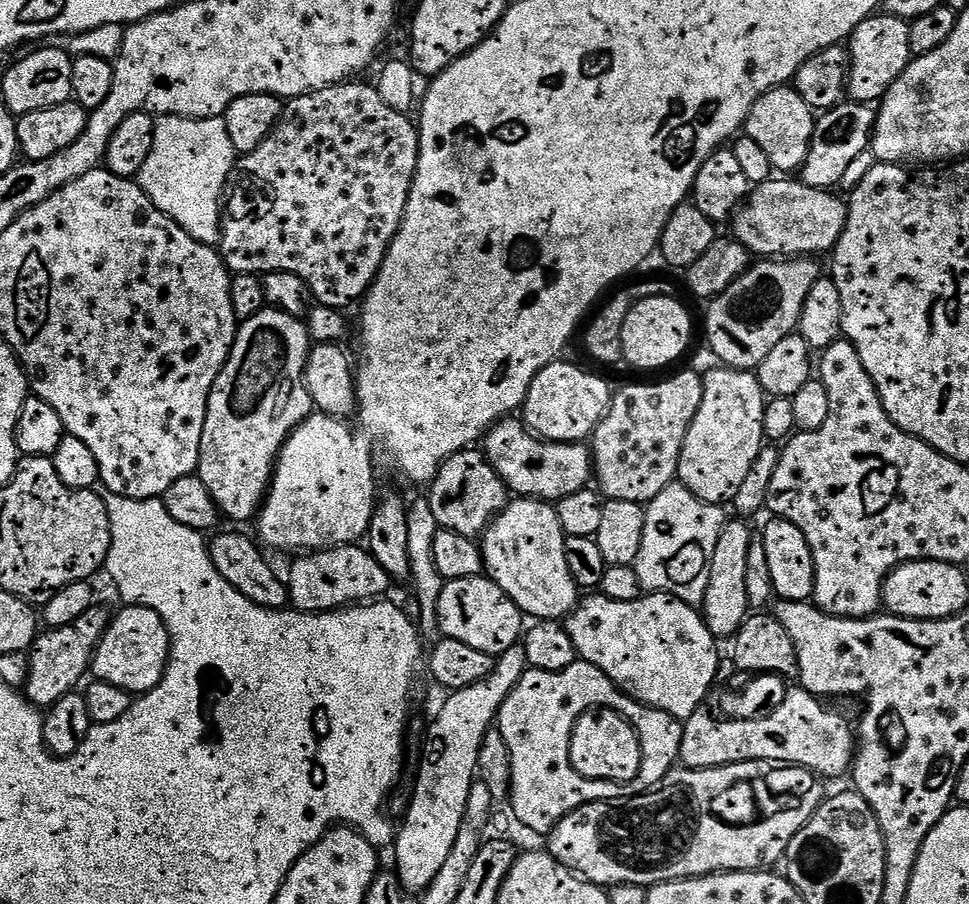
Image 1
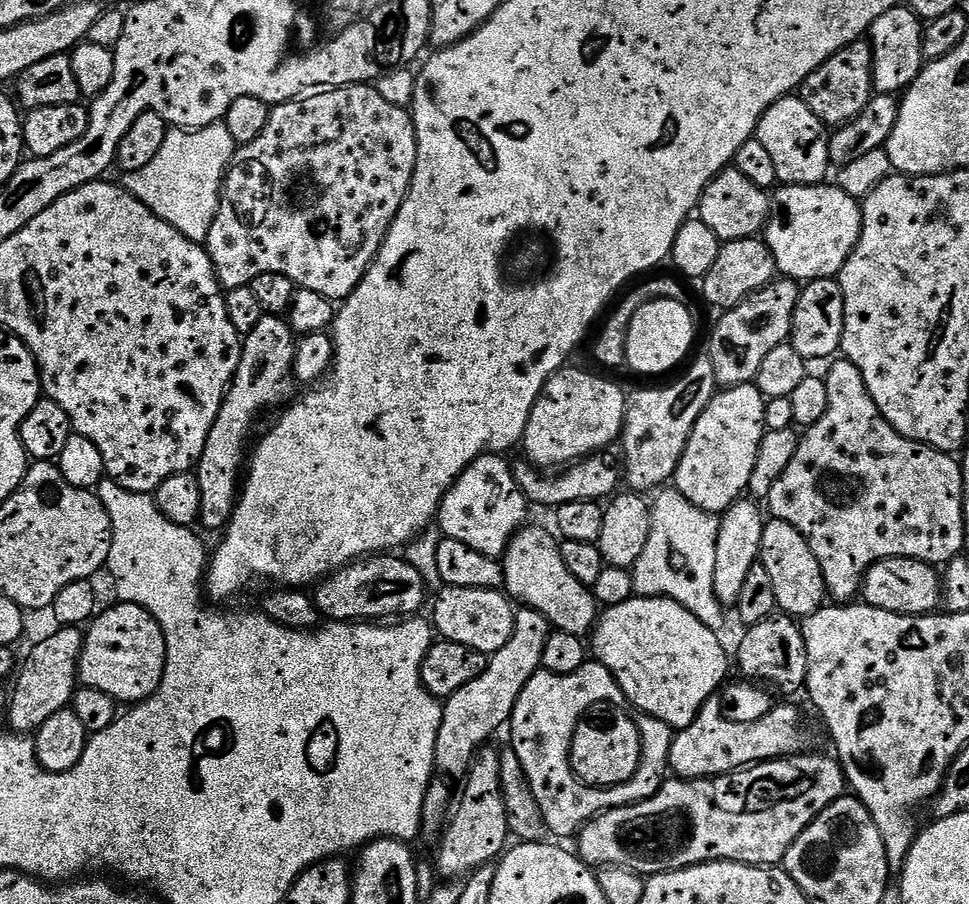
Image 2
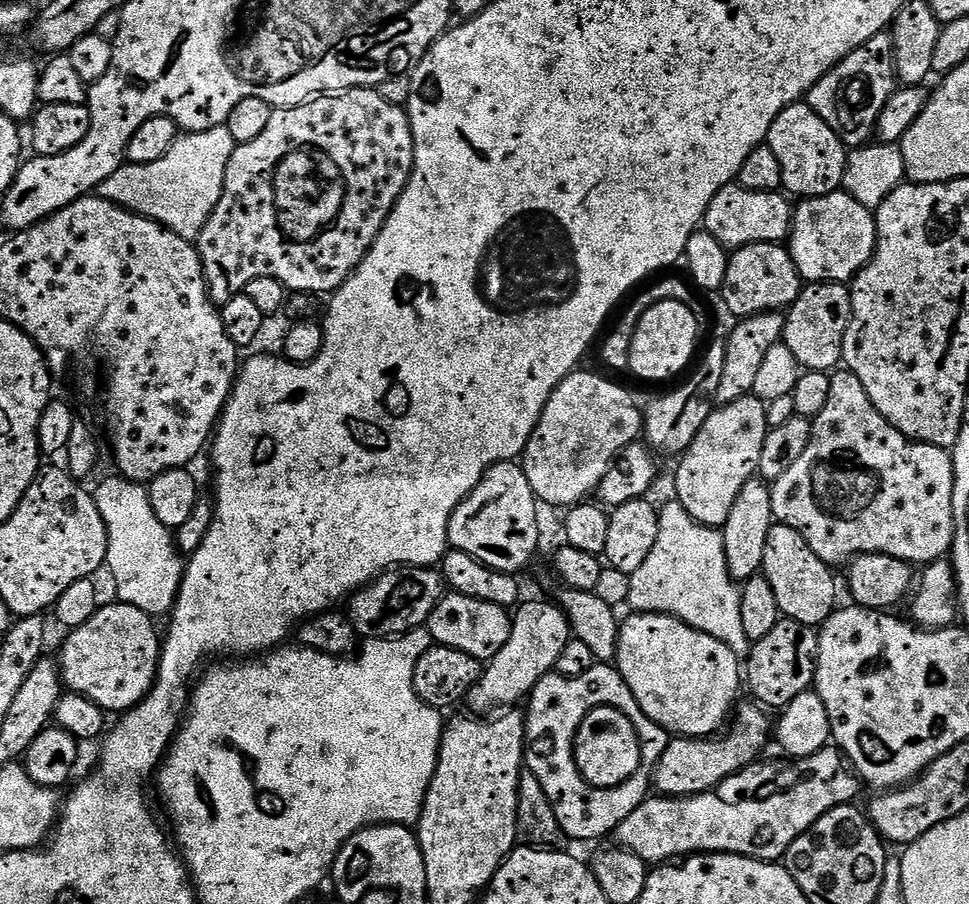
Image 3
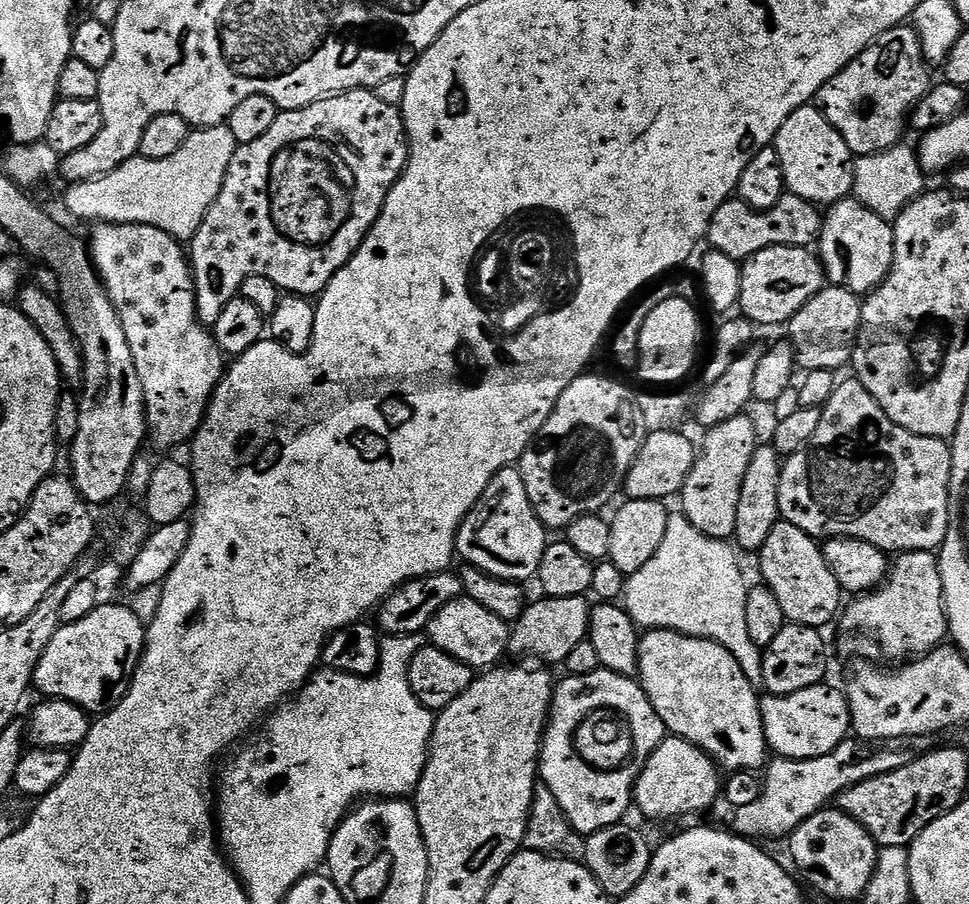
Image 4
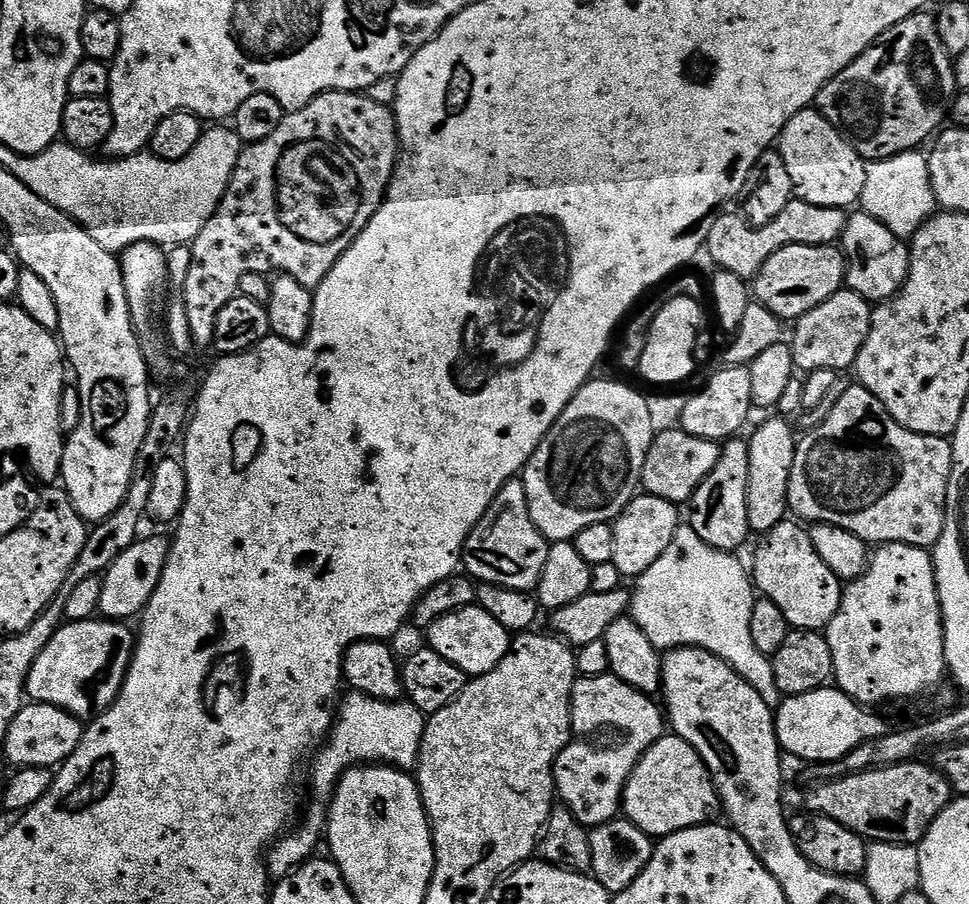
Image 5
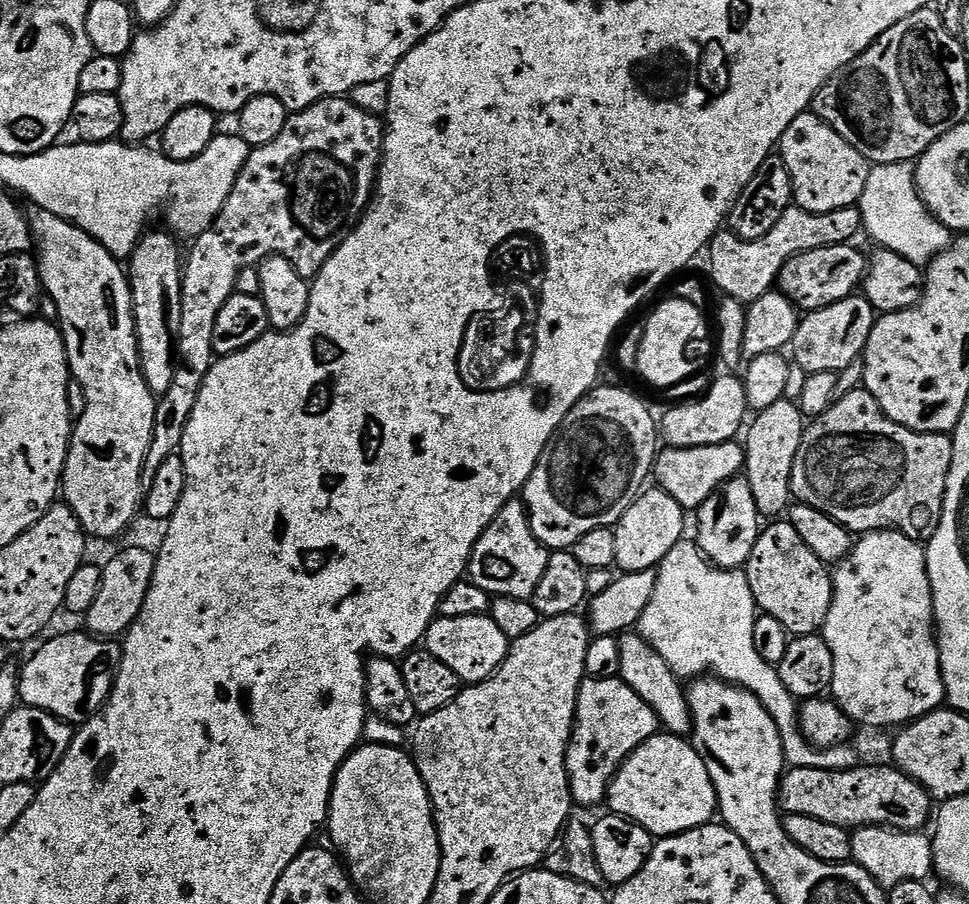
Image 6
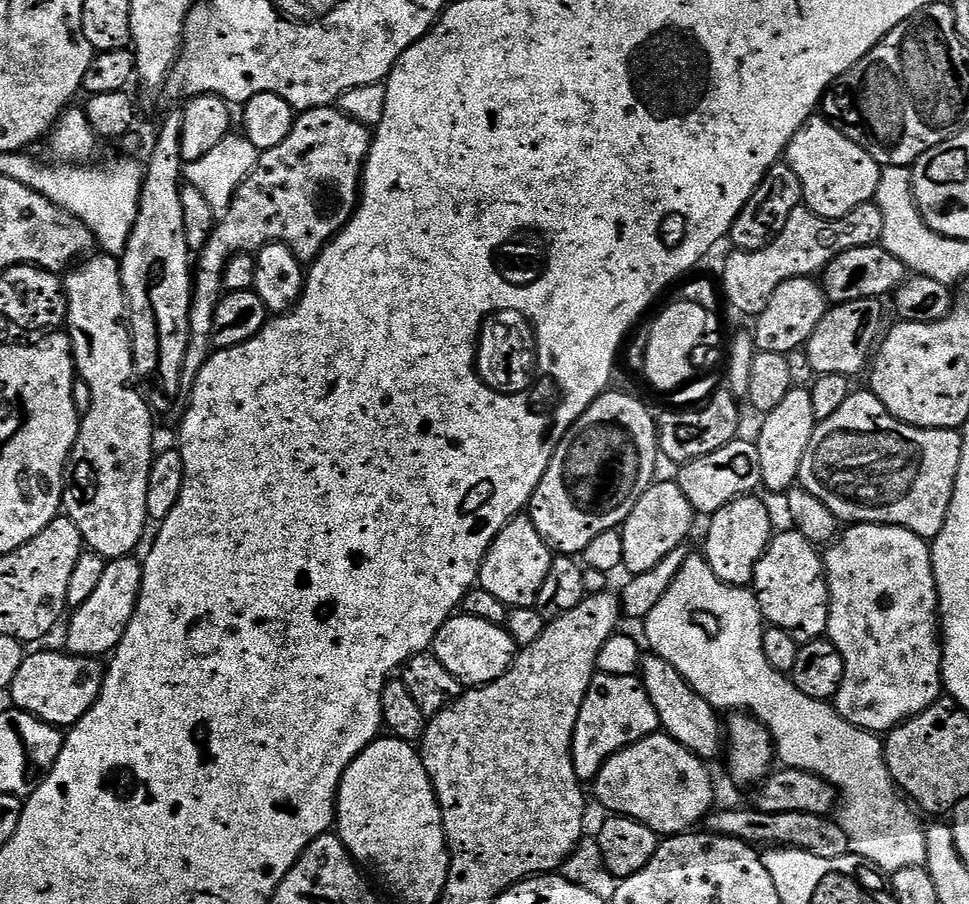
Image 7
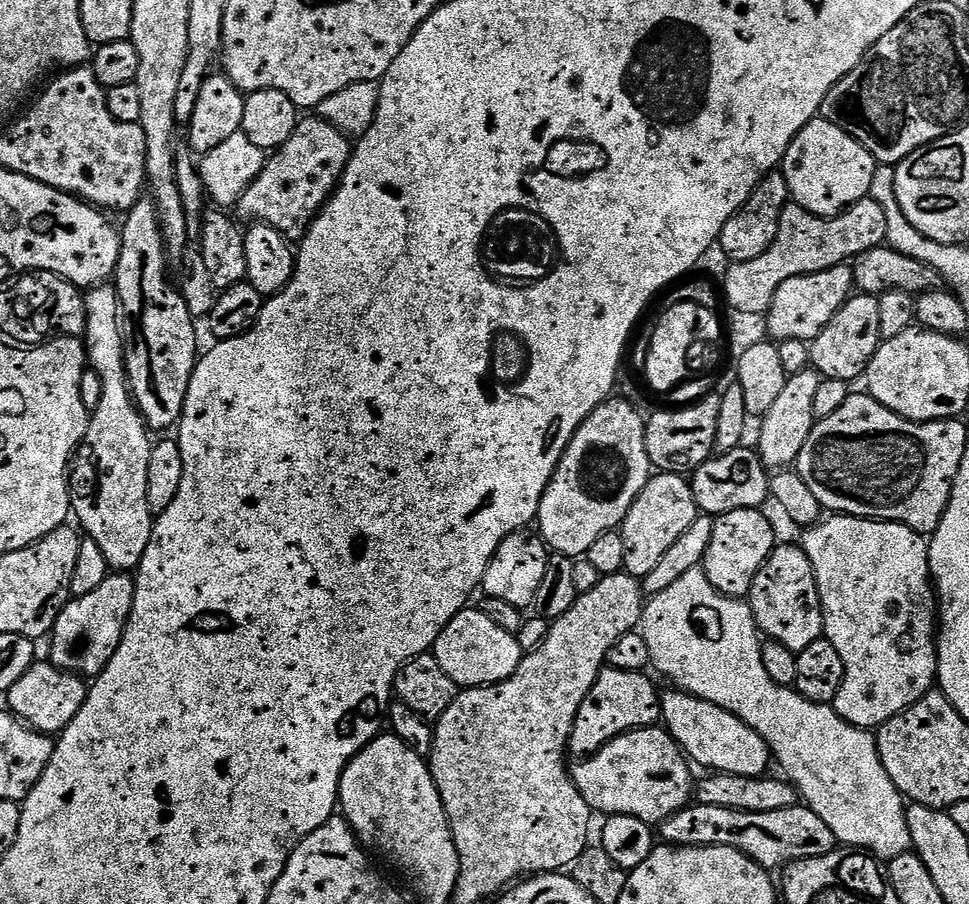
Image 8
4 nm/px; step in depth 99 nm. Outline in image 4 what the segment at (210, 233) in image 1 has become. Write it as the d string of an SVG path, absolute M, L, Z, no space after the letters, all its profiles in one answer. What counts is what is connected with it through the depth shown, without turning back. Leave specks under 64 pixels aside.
M224 124L192 130L182 150L170 154L170 158L148 160L137 155L102 178L71 185L64 196L64 204L69 214L80 220L154 226L175 240L188 242L218 198L230 158L234 158L237 147L234 134L230 134Z

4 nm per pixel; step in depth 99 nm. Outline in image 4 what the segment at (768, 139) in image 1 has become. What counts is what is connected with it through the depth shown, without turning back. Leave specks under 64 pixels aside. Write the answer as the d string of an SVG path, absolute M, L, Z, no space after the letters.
M809 106L794 110L778 130L774 147L782 158L785 189L791 195L817 206L831 206L853 195L854 157L850 146L826 122L819 108Z

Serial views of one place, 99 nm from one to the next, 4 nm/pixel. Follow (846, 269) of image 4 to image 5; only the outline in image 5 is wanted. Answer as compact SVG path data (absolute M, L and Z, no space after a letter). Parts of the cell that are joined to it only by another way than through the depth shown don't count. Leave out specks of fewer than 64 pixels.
M862 210L857 213L849 217L842 237L842 251L848 261L847 287L870 302L891 300L903 288L908 277L909 245L872 215Z

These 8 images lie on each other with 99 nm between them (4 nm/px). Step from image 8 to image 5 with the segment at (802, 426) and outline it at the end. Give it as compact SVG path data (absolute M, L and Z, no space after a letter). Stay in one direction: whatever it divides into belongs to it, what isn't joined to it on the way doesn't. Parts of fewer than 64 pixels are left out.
M787 419L764 420L756 428L756 433L748 440L750 450L750 478L746 486L746 518L748 527L753 533L763 534L770 531L778 522L782 522L789 515L788 487L790 486L790 470L794 466L794 454L798 443L797 433L792 433L792 428Z

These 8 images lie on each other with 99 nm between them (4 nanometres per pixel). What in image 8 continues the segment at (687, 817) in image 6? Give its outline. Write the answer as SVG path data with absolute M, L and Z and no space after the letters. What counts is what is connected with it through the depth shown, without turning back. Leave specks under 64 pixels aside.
M660 726L622 734L592 756L573 763L570 771L578 794L586 798L593 813L604 812L605 817L633 816L659 826L689 807L694 796L693 769L676 745L676 739Z

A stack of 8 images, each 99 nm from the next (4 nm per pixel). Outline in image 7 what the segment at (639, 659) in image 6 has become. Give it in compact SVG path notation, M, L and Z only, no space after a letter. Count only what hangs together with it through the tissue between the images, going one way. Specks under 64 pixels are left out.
M648 654L641 659L640 681L644 683L646 694L650 694L650 702L654 702L654 710L658 710L661 729L672 736L686 750L695 756L721 755L722 752L722 720L719 720L717 709L712 707L709 700L701 698L689 684L684 681L682 674L670 666L662 657Z

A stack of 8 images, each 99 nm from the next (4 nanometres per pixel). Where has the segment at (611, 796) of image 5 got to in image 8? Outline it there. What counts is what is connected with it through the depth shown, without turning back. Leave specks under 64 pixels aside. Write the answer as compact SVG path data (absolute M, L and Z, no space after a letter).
M605 667L594 682L590 694L586 694L586 702L578 706L572 737L568 739L571 755L576 755L576 758L590 757L622 734L653 727L661 719L660 697L661 693L656 692L648 674Z

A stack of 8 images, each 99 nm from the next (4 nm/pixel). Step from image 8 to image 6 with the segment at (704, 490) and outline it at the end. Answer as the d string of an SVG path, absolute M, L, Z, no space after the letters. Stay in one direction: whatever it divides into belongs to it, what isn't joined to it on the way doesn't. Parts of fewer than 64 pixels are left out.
M727 440L714 446L694 446L693 448L665 447L657 451L654 465L655 483L678 506L684 508L685 513L695 513L728 480L744 472L744 444L736 440Z

